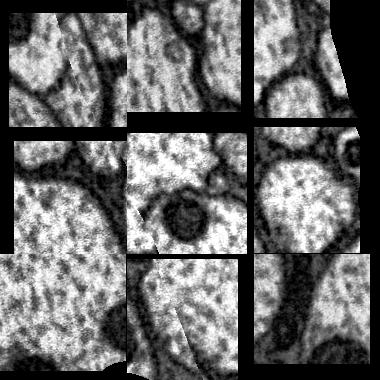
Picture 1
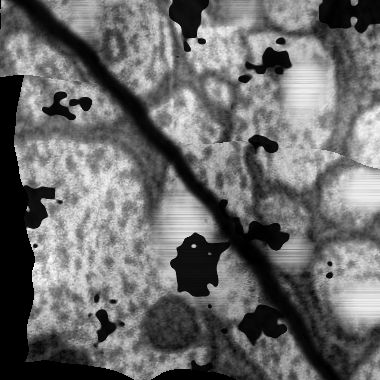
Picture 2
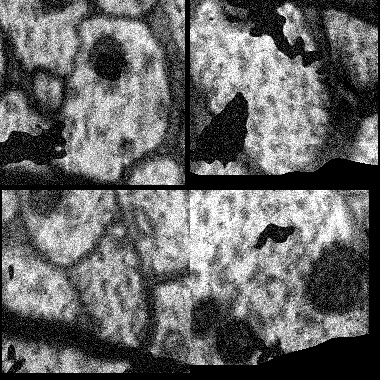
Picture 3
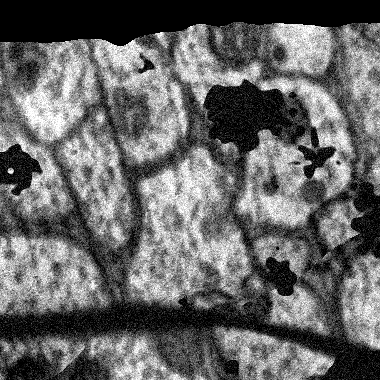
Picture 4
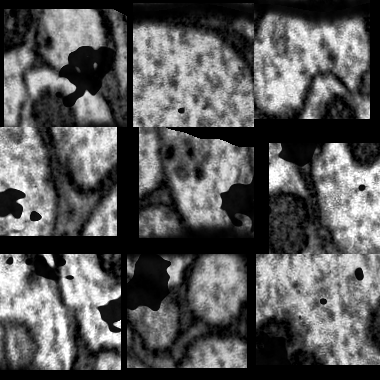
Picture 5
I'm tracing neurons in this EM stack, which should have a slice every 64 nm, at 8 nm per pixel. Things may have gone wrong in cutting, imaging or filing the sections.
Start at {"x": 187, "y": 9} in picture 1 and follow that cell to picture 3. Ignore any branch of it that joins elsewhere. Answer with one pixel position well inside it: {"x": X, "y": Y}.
{"x": 49, "y": 93}

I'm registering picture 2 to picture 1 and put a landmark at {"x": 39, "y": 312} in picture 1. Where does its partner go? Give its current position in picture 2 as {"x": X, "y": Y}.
{"x": 79, "y": 306}

